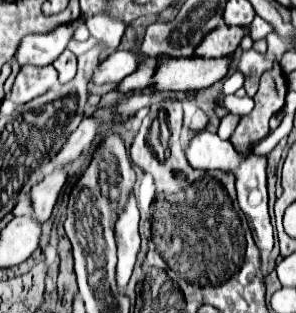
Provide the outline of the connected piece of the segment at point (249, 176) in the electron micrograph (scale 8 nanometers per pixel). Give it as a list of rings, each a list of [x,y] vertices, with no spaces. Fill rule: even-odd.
[[[211,131],[197,133],[191,139],[189,147],[185,149],[185,155],[191,167],[195,169],[205,169],[205,171],[221,169],[221,171],[235,175],[239,207],[249,219],[253,239],[261,251],[271,251],[273,249],[273,227],[271,227],[271,219],[267,211],[267,175],[265,175],[267,161],[265,161],[265,156],[257,156],[252,150],[247,155],[242,155],[237,152],[237,149],[233,149],[233,143],[229,139],[221,139],[217,133],[211,133]]]

